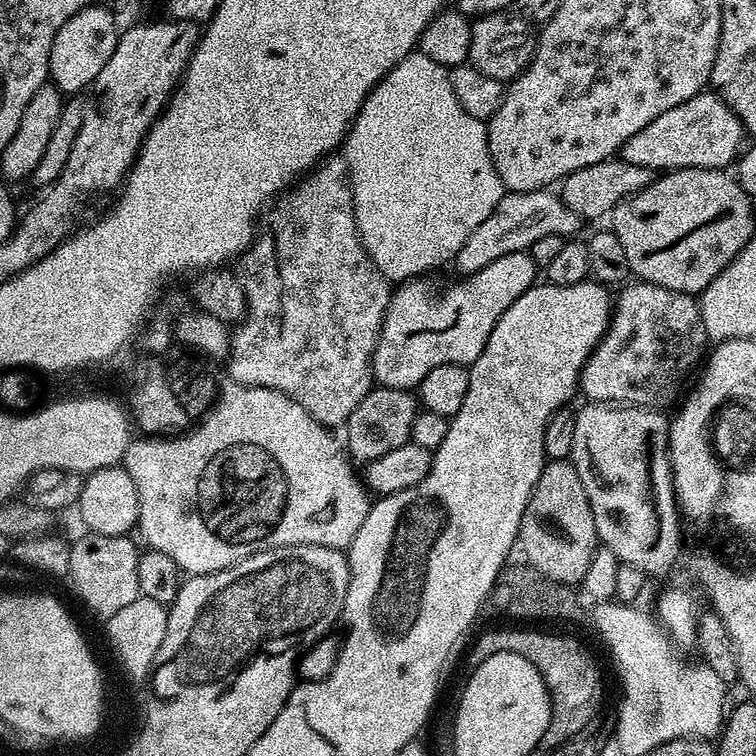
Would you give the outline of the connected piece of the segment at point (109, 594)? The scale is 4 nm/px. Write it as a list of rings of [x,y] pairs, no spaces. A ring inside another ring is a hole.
[[[84,534],[81,540],[70,544],[70,566],[67,579],[72,580],[76,596],[96,616],[107,618],[118,614],[130,602],[140,599],[138,586],[138,562],[140,552],[131,535],[98,536]]]

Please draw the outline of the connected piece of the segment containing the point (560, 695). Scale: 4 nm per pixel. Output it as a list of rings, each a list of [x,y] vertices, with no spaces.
[[[528,626],[508,627],[512,628],[492,628],[482,633],[468,656],[467,667],[476,668],[486,658],[499,652],[518,654],[533,664],[546,686],[548,697],[552,699],[550,722],[543,739],[555,750],[561,749],[581,735],[579,732],[595,718],[600,708],[600,695],[604,692],[600,668],[595,658],[572,636],[559,636],[556,632],[531,632]]]

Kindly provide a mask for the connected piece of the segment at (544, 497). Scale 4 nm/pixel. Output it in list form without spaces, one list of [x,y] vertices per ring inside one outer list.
[[[568,460],[545,463],[520,519],[518,548],[524,551],[528,559],[525,561],[547,580],[576,586],[583,581],[597,547],[594,514],[590,510],[590,498],[586,498],[586,486],[582,486],[582,478],[578,478],[578,470]]]

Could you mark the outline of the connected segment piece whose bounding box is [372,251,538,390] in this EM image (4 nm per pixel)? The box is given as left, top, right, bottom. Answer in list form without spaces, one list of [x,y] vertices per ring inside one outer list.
[[[527,251],[515,252],[514,254],[506,254],[502,258],[498,258],[494,262],[490,262],[490,266],[486,266],[482,270],[478,270],[474,274],[457,279],[457,284],[452,284],[444,293],[441,294],[434,285],[428,281],[428,278],[417,278],[415,280],[406,280],[399,285],[400,288],[391,293],[388,297],[388,309],[384,315],[382,322],[382,330],[380,337],[376,343],[376,349],[372,355],[372,379],[379,387],[382,388],[407,388],[415,389],[422,382],[422,378],[426,378],[426,374],[430,374],[430,370],[434,370],[434,366],[446,366],[447,364],[462,364],[470,366],[478,358],[478,354],[482,354],[482,350],[486,346],[486,342],[490,338],[490,330],[494,330],[494,326],[498,326],[498,318],[502,318],[502,314],[506,314],[506,310],[510,310],[510,306],[514,306],[514,302],[518,302],[518,298],[522,298],[522,294],[526,294],[526,290],[531,288],[538,280],[538,269],[536,263]]]

